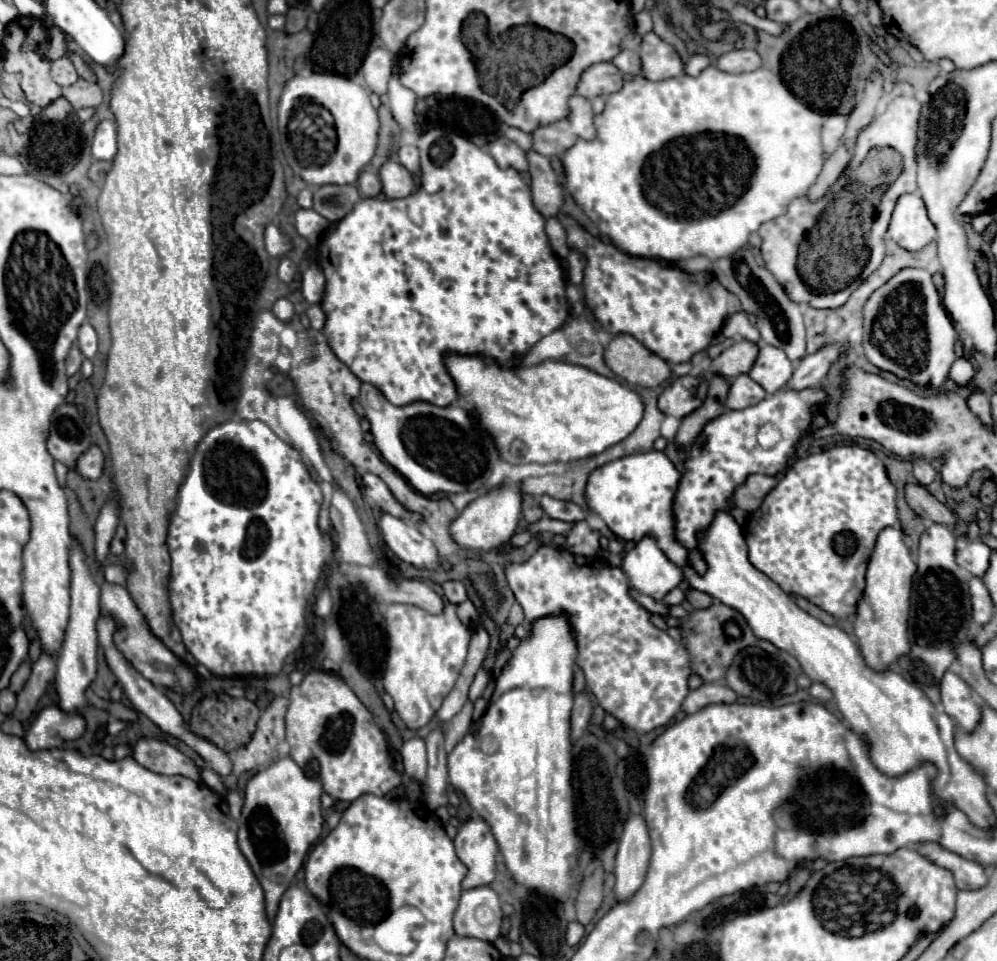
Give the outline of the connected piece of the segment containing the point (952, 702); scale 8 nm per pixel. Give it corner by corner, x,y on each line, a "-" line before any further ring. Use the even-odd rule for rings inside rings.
946,671
940,681
940,699
944,705
944,711
964,729
972,731
976,729
980,721
980,705
970,701
970,689
964,685
964,681
952,673

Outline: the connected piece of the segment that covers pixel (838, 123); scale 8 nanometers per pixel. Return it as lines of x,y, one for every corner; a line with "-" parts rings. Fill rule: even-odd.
830,115
822,129
822,145
826,153
832,153
840,145
840,137
844,133
844,117
842,115

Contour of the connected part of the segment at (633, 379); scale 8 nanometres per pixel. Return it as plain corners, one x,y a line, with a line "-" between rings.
616,335
604,349
606,365
638,387
660,387
670,377
670,365
648,351
632,335

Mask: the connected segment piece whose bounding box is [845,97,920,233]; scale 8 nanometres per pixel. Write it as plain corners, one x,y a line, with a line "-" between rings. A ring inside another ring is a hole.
896,97
886,107
886,111
882,115
878,115
870,125
860,129
860,133
858,133
853,160
845,172
846,179
851,178
850,173
862,163
872,147
892,147
902,155
902,171
900,171
898,179
888,187
888,191
882,197
882,203
878,205
876,225
872,225
872,233
886,233
888,223
890,223
890,215
892,215
892,209
894,209
898,197
902,193
914,193
918,189
916,187
916,129
918,129
918,117
920,117
920,101
918,99
914,99
914,97

